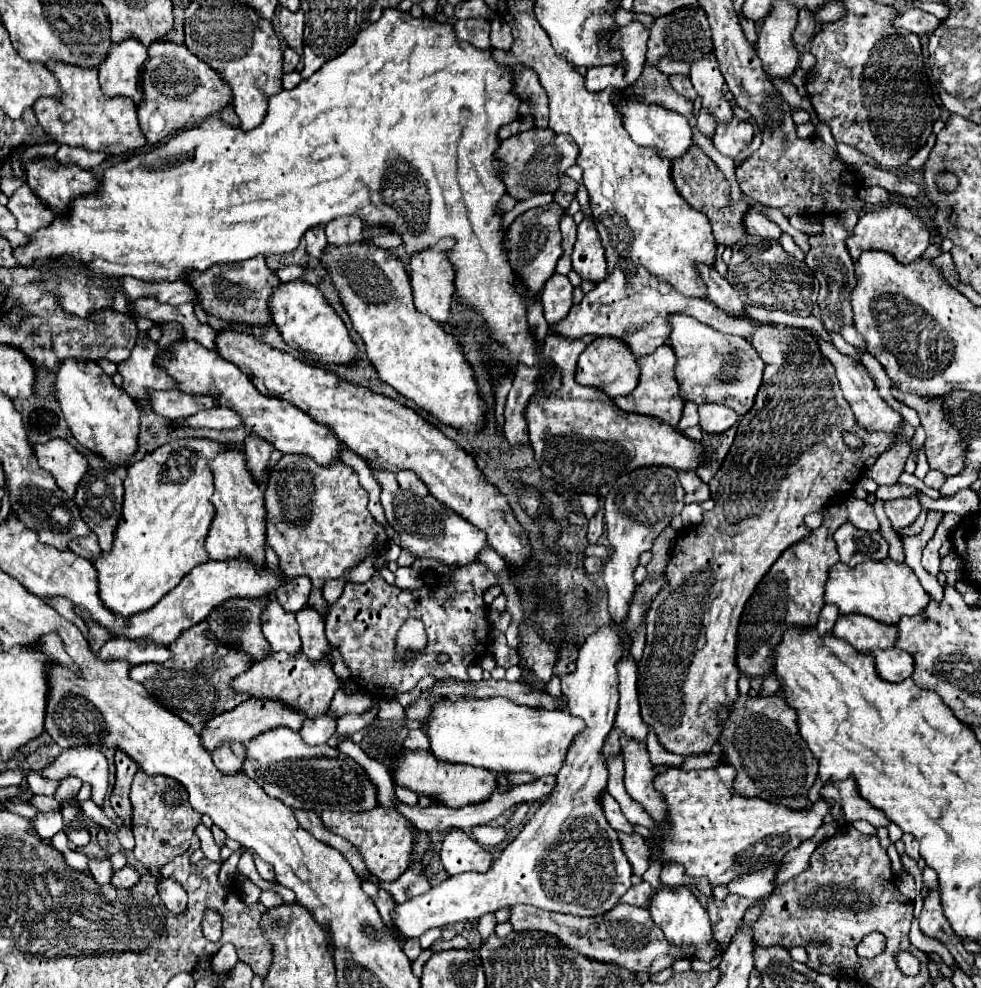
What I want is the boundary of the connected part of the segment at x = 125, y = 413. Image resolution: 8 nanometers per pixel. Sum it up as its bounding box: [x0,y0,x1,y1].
[55,359,139,465]

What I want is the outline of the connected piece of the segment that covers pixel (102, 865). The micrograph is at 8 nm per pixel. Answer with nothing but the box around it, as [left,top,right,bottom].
[89,859,113,885]

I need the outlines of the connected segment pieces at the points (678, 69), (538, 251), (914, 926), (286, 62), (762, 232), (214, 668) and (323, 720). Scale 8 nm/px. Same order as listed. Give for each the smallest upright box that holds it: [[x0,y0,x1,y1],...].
[[656,57,689,75],[507,203,563,295],[908,918,955,967],[283,47,301,73],[745,209,783,241],[129,623,251,729],[299,715,335,745]]

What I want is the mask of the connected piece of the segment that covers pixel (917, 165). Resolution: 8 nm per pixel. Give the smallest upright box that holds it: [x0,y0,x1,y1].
[907,133,936,170]

